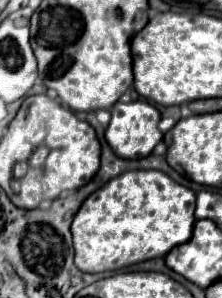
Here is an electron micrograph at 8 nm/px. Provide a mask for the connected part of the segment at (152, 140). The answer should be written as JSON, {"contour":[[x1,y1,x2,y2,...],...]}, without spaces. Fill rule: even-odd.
{"contour":[[144,100,116,102,110,114,106,142,120,158,144,158,164,136,158,130,160,112]]}

